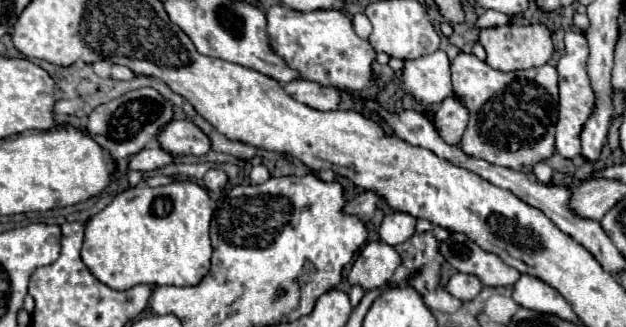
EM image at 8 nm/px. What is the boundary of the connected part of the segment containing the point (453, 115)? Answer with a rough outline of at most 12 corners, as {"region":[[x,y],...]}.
{"region":[[450,94],[436,112],[436,130],[458,144],[466,130],[466,104]]}

